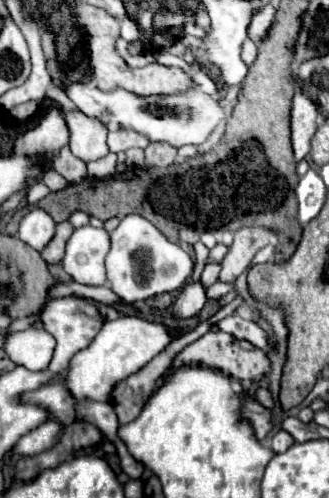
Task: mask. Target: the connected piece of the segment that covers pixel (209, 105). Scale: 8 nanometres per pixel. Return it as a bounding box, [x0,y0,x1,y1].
[65,82,225,148]

